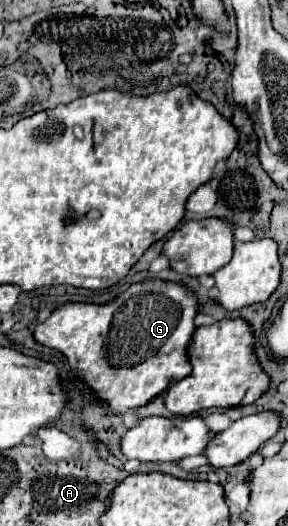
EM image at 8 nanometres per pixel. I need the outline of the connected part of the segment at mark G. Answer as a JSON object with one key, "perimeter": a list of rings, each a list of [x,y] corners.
{"perimeter":[[[162,279],[130,285],[122,295],[104,305],[66,303],[44,323],[36,325],[34,339],[60,351],[74,373],[94,393],[92,401],[106,405],[110,415],[122,415],[162,395],[170,385],[192,373],[186,347],[194,333],[196,295]]]}

